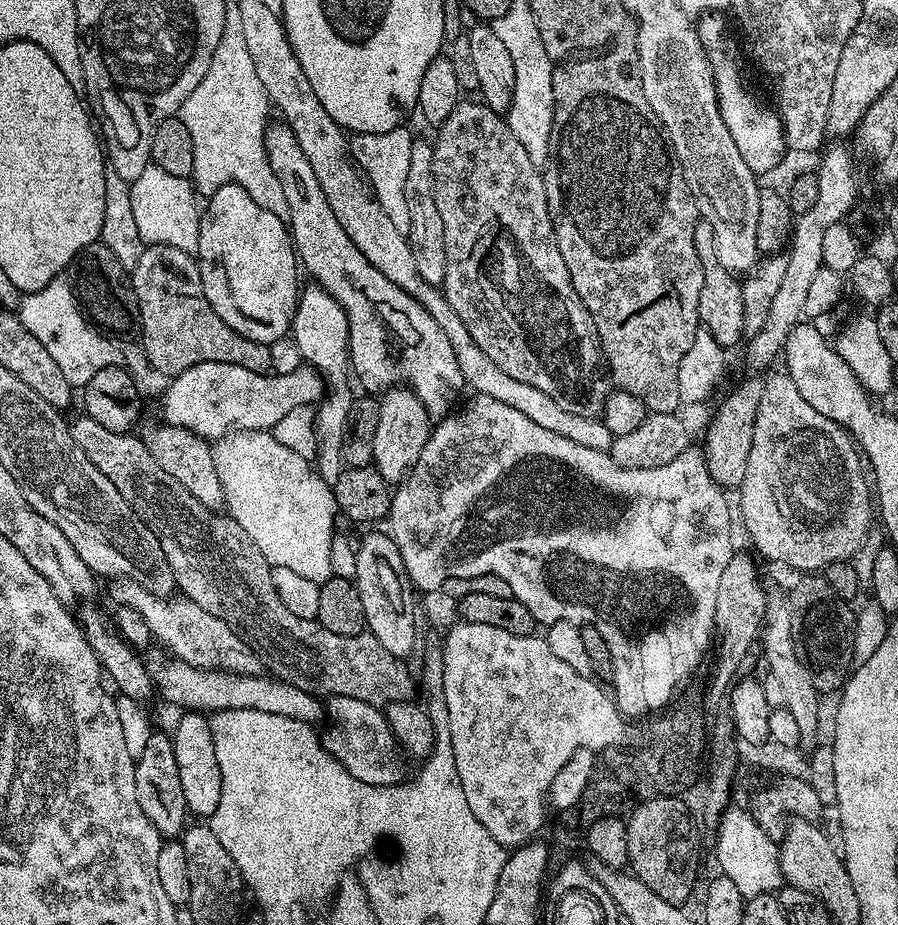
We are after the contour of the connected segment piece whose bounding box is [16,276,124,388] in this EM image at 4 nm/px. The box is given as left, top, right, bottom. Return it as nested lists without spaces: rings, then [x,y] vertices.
[[[56,277],[42,290],[23,295],[16,314],[26,330],[44,344],[73,388],[83,388],[99,370],[124,362],[124,354],[117,345],[119,343],[87,320],[75,289],[65,277]]]

